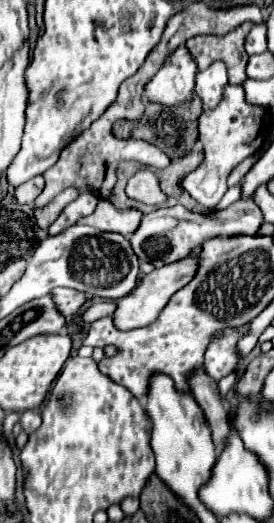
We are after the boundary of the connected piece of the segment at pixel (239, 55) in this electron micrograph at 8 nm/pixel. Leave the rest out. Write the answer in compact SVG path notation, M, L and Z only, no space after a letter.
M244 22L224 36L194 36L186 42L186 48L194 56L198 70L208 68L214 60L222 60L228 68L230 84L242 84L246 80L248 54L244 50L244 38L254 24Z

